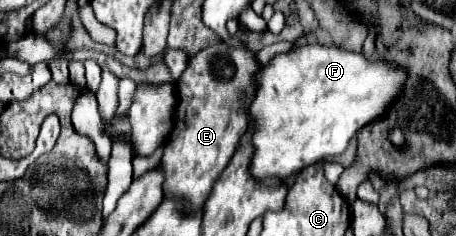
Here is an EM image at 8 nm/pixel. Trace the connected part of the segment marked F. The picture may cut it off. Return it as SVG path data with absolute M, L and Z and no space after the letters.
M307 43L293 51L275 55L269 65L261 65L255 75L255 95L249 103L249 131L253 143L253 157L249 173L255 179L277 177L289 181L297 171L331 155L345 151L349 139L373 119L385 115L393 99L401 95L405 71L393 63L369 61L363 53L343 51L335 45Z

